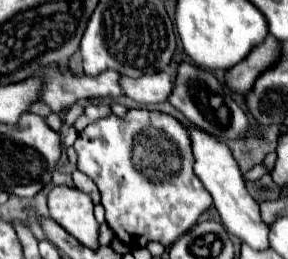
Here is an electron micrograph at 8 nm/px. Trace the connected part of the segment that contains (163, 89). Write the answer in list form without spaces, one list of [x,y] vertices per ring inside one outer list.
[[[166,72],[144,74],[140,78],[130,78],[130,76],[120,78],[120,88],[124,96],[132,98],[138,104],[166,102],[170,96],[170,86],[172,86],[172,80]]]

